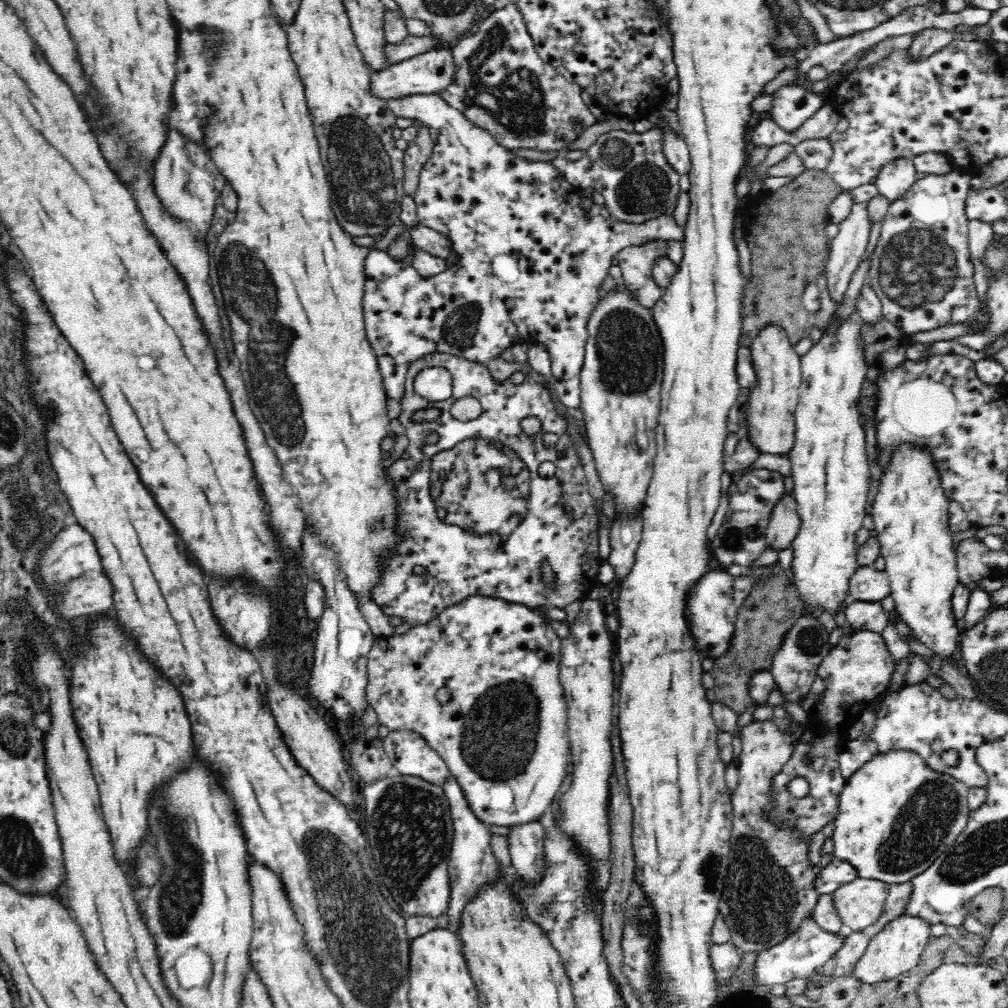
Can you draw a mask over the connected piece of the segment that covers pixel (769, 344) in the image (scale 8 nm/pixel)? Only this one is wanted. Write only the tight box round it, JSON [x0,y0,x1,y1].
[745,326,801,457]

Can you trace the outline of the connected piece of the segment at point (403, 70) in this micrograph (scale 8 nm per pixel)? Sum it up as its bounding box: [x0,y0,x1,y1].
[369,48,454,101]

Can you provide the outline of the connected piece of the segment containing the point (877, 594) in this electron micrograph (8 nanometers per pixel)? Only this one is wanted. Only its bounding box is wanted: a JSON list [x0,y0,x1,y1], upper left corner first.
[848,565,891,602]

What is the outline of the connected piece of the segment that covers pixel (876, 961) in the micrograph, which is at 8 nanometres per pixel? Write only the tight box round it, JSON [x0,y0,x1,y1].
[853,914,932,985]

